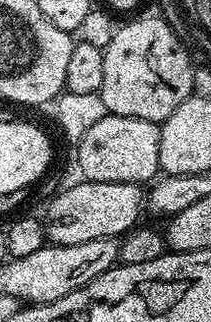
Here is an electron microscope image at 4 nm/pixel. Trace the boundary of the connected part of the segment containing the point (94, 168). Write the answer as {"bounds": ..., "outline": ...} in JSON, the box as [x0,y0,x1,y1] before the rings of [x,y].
{"bounds":[76,112,160,184],"outline":[[[106,112],[99,124],[91,124],[76,143],[80,177],[90,182],[136,182],[149,184],[158,177],[160,125],[135,116],[115,116]]]}

